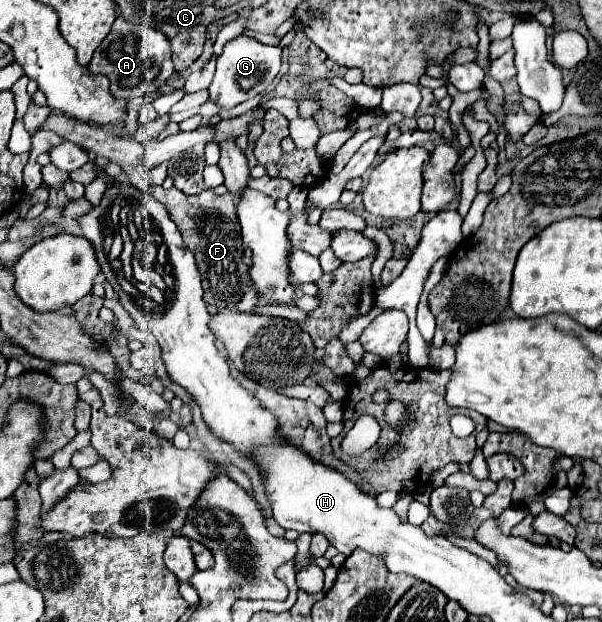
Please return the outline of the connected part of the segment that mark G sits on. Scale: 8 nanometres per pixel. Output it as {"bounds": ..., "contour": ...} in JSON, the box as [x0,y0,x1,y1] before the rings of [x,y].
{"bounds":[209,34,281,108],"contour":[[[239,34],[237,38],[229,40],[223,46],[221,56],[217,56],[217,70],[209,86],[209,98],[223,108],[237,106],[239,102],[245,102],[265,92],[267,86],[279,74],[279,68],[281,68],[281,48],[279,46],[269,46],[269,44],[259,42],[253,36]]]}

